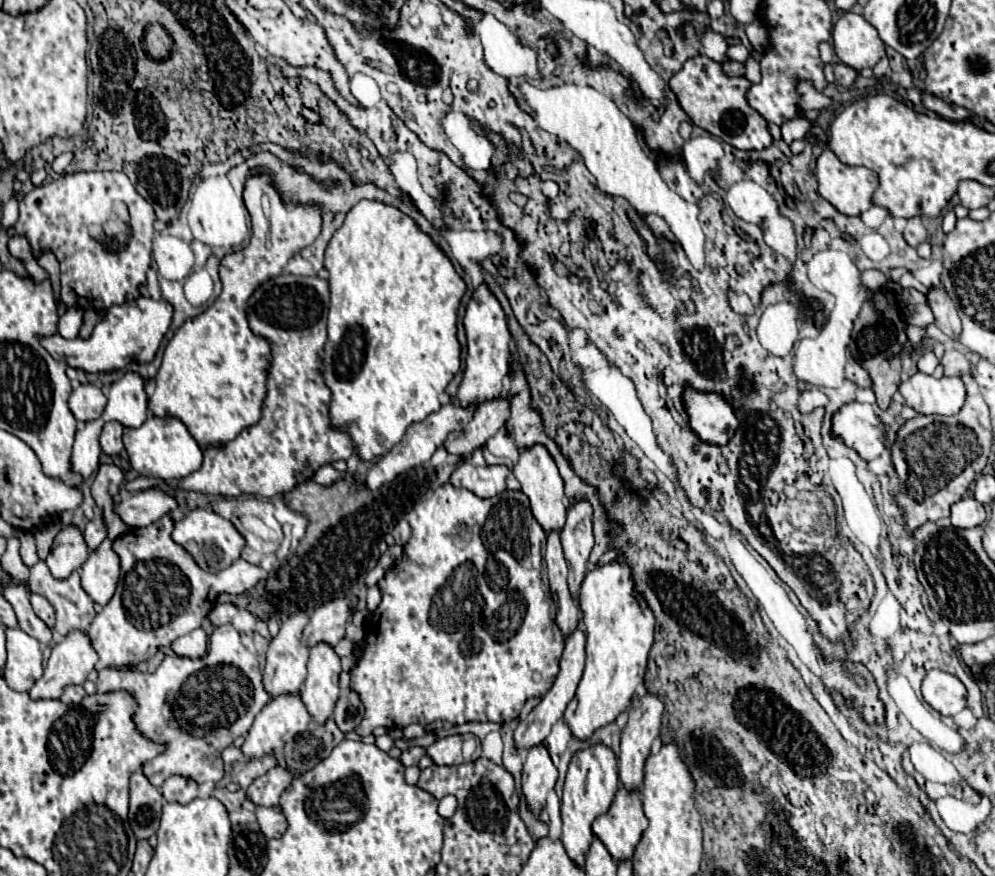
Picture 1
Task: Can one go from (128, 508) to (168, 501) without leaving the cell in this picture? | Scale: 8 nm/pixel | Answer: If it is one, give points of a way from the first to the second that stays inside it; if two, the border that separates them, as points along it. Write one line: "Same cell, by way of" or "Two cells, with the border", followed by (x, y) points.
Same cell, by way of (126, 504)

